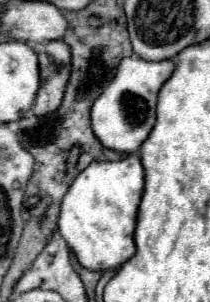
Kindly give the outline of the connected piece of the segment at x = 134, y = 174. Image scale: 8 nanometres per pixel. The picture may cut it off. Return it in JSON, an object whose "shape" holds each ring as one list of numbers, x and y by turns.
{"shape":[[137,155,119,161,93,161,77,175,61,207,61,233,79,263,91,271,119,269,135,255,135,219,145,187,145,171]]}

